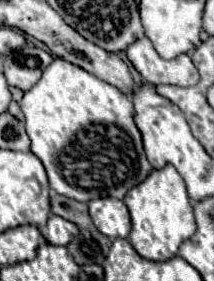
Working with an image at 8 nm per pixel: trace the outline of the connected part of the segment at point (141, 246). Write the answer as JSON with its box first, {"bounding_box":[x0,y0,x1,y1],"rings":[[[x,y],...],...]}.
{"bounding_box":[122,165,196,261],"rings":[[[164,165],[162,169],[152,169],[148,177],[132,187],[124,199],[122,199],[130,211],[132,217],[132,229],[128,235],[128,241],[132,247],[150,261],[166,261],[178,253],[178,247],[182,241],[192,237],[196,231],[194,215],[192,215],[192,203],[186,193],[186,185],[176,173],[172,165]]]}

